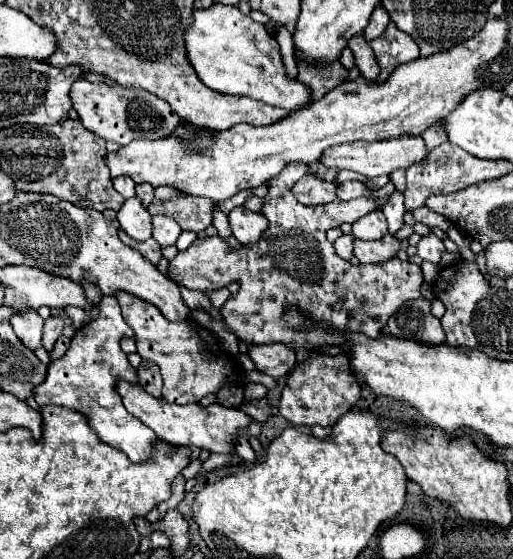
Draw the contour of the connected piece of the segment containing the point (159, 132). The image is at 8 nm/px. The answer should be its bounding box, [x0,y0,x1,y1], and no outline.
[71,78,181,146]

